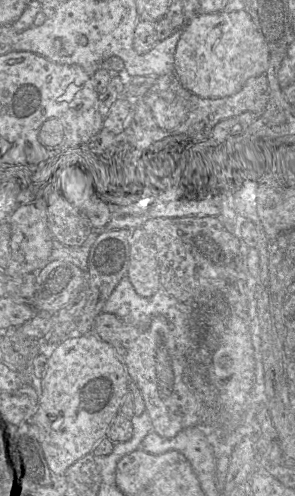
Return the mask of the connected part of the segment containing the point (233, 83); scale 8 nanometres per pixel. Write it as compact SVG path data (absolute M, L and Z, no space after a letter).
M246 10L201 13L181 29L174 57L174 74L183 86L203 98L231 96L252 77L265 74L270 51L265 37Z

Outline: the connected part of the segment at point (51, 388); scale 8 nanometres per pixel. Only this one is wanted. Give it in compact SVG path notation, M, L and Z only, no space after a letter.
M93 332L87 334L75 334L55 346L51 355L47 358L47 369L44 376L41 378L41 395L39 398L37 410L34 416L28 421L29 424L33 425L37 429L37 439L43 450L47 465L54 474L64 475L66 470L72 464L74 464L82 457L90 454L93 451L94 447L98 444L98 442L106 437L109 425L118 414L122 400L127 393L129 381L133 382L128 376L125 365L118 356L113 346L100 339Z

